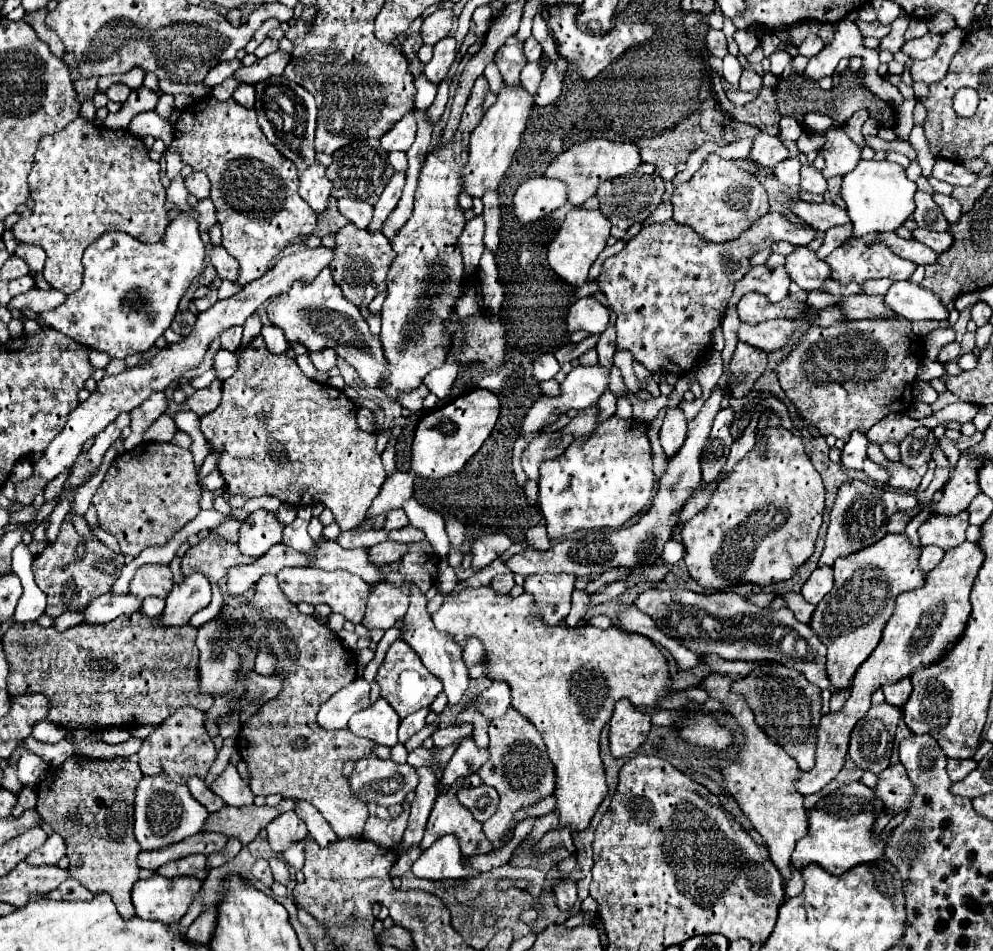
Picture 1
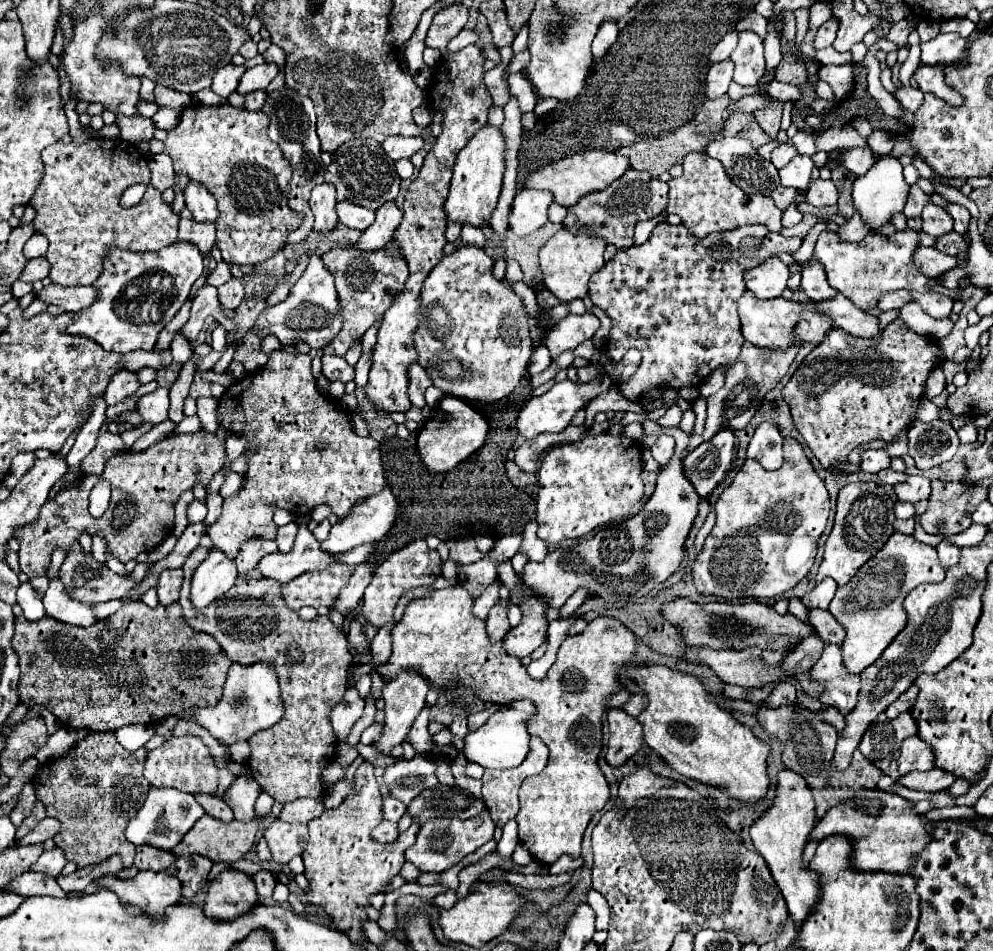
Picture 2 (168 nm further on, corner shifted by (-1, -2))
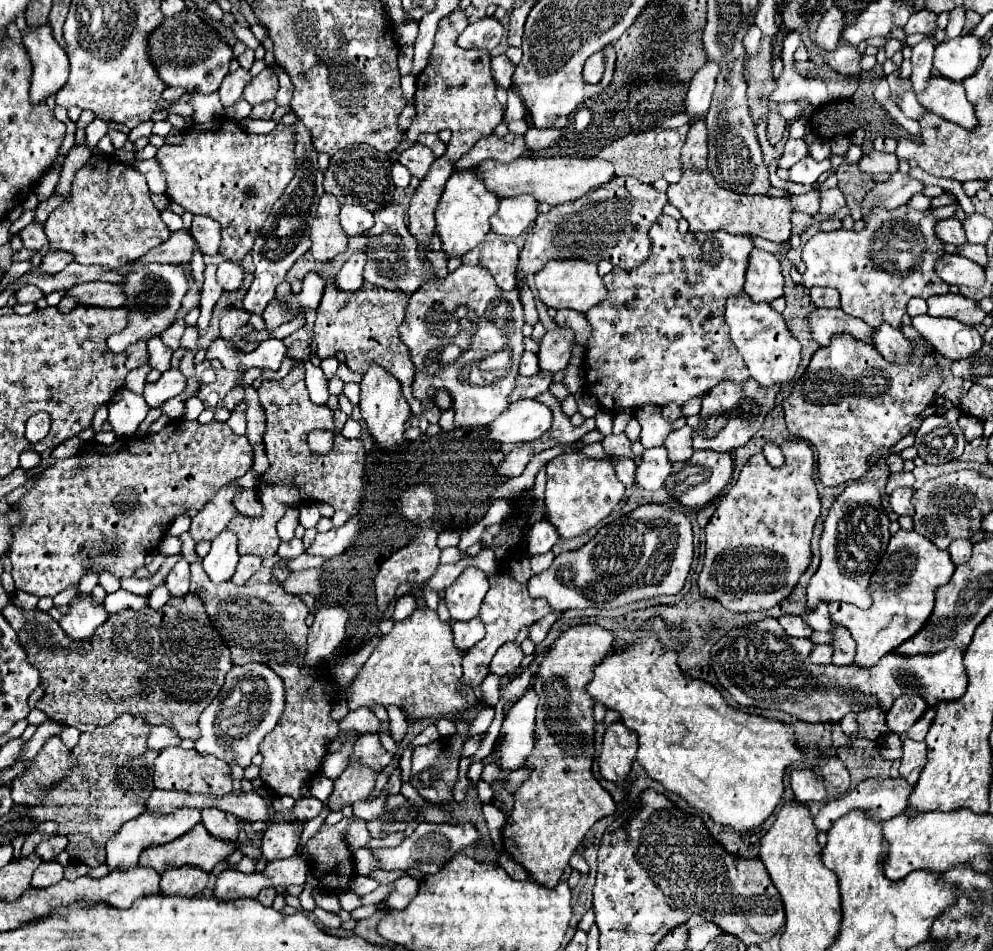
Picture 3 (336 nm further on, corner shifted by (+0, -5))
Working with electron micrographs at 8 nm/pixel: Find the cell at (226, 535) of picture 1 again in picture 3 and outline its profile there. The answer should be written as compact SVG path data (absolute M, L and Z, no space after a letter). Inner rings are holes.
M296 366L282 380L264 380L258 388L260 406L266 412L264 448L270 460L270 468L260 476L258 496L264 506L262 518L246 518L236 514L228 524L238 534L238 554L254 554L260 558L272 558L280 546L276 524L288 506L302 506L308 502L326 502L334 510L346 510L350 516L360 510L360 492L364 476L364 446L360 440L348 440L340 432L334 436L334 446L328 454L316 456L308 448L308 434L316 428L334 430L334 414L328 406L312 404L306 384L304 370Z

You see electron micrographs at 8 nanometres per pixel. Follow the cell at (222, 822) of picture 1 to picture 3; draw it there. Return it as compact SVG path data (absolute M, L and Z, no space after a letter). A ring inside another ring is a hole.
M196 824L188 834L180 836L174 842L148 848L142 852L138 864L152 866L158 874L166 868L180 868L180 866L198 866L210 872L218 862L226 860L230 852L236 850L234 842L224 842L206 832L202 824Z

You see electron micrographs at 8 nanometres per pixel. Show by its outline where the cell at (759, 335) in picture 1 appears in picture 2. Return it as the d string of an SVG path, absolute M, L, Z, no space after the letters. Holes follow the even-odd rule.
M807 311L807 319L801 319L797 323L797 327L793 329L791 345L805 343L805 341L819 343L819 341L823 341L823 337L829 329L831 329L831 319L829 317L823 317L815 311Z

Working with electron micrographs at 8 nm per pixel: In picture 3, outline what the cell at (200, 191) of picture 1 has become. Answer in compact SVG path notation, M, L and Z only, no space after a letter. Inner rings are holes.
M194 216L190 234L196 240L202 254L210 254L210 256L218 254L220 224L216 220L210 220L208 216Z

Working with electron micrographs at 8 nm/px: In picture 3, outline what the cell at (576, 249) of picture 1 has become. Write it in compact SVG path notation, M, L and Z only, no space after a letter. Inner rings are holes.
M550 260L538 274L536 274L536 290L546 308L554 310L576 310L586 314L592 306L602 304L606 300L608 292L598 276L598 266L584 260Z

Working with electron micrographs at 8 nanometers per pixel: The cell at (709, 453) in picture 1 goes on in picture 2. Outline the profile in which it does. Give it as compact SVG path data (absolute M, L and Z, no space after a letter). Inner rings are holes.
M721 429L711 441L703 441L685 461L685 473L701 497L707 497L731 471L735 457L735 435L731 429Z

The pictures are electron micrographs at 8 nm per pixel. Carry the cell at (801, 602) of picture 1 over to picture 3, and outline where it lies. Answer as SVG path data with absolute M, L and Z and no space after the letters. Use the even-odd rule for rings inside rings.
M838 626L834 630L834 656L832 656L832 664L854 664L854 656L856 656L856 642L850 636L850 632L844 626Z

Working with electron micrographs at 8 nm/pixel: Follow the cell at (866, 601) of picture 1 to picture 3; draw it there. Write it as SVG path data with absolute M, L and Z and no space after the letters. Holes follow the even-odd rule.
M900 528L890 538L890 544L872 576L870 592L874 596L874 604L868 610L860 610L844 602L830 604L830 618L836 624L846 626L858 644L856 664L876 664L886 652L894 652L902 642L918 634L928 616L932 616L936 588L948 584L954 570L956 566L950 560L948 550L938 550L922 534Z

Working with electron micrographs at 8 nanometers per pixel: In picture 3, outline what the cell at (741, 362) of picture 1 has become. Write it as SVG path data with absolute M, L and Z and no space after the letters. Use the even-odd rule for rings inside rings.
M746 380L744 384L722 382L714 390L708 392L702 400L700 410L700 426L696 426L696 434L692 436L694 450L716 450L716 452L732 452L744 446L760 428L766 414L776 406L776 396L780 388L762 388L756 380Z

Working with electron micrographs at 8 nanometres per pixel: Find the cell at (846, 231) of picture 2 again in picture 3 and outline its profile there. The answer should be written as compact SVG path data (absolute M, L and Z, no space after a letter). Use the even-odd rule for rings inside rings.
M892 174L892 178L888 182L880 182L876 184L864 198L862 202L862 214L870 212L876 206L884 206L886 208L898 208L902 204L906 204L914 194L924 190L924 182L916 180L910 174Z

